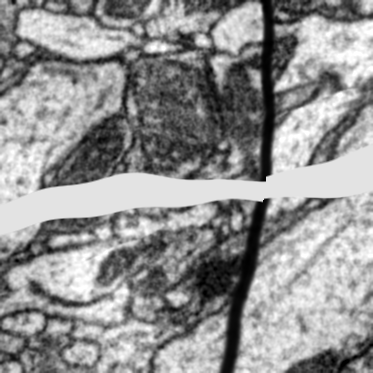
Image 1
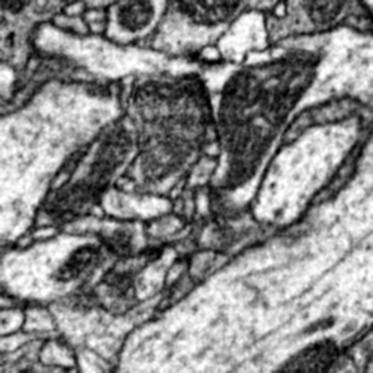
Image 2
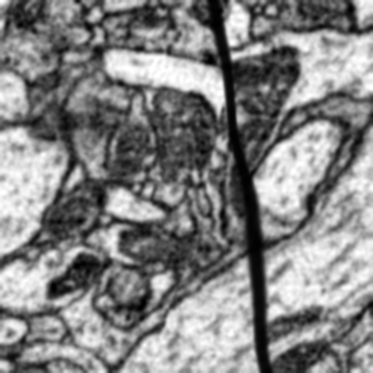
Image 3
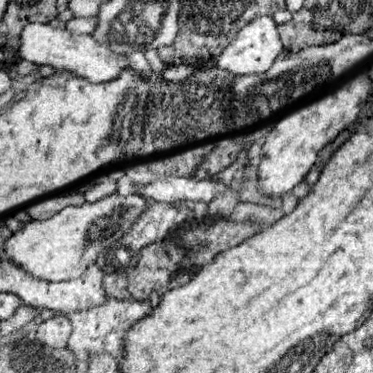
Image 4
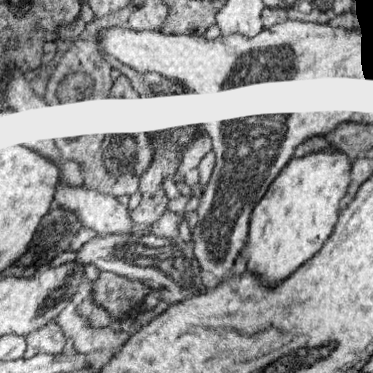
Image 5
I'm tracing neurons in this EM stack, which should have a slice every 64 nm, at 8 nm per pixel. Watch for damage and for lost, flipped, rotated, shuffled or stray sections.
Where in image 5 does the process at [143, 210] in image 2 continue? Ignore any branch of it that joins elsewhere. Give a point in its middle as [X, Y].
[110, 218]

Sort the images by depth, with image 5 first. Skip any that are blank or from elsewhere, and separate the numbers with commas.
5, 3, 2, 1, 4

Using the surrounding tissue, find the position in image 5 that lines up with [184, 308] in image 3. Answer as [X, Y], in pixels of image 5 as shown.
[168, 322]

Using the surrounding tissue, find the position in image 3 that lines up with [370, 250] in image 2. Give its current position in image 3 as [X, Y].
[355, 244]

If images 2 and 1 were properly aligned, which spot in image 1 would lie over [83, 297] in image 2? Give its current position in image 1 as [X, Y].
[108, 305]

